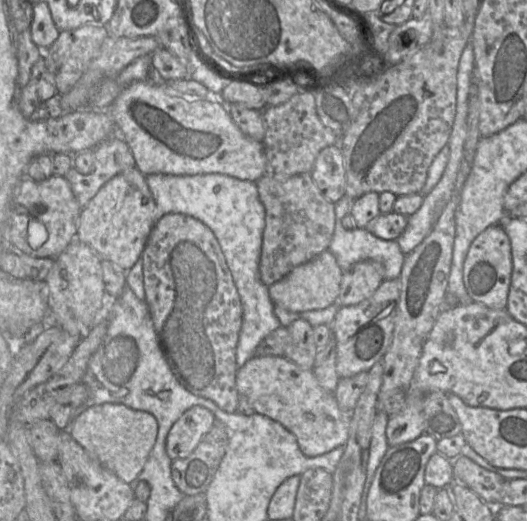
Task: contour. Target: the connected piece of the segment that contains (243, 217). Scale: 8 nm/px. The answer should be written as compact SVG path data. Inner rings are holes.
M158 173L145 177L155 201L154 224L165 214L182 213L203 222L218 240L243 309L242 327L236 348L238 369L251 357L256 356L255 351L259 343L280 326L288 327L297 319L308 321L313 328L319 325L331 326L340 307L338 303L319 310L289 312L273 303L268 286L261 281L259 264L265 227L265 209L259 198L256 182L220 173L197 175Z

